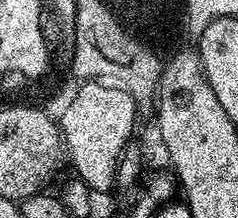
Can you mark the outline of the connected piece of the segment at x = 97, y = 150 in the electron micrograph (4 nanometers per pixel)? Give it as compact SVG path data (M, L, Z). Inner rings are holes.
M84 81L77 96L58 121L64 141L67 162L72 163L75 178L88 186L92 193L108 191L116 183L116 167L124 148L129 146L132 130L136 127L138 104L130 93L105 83Z

